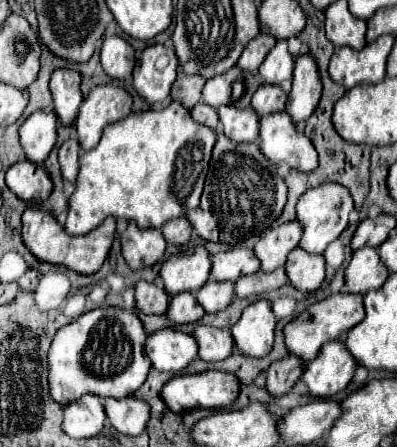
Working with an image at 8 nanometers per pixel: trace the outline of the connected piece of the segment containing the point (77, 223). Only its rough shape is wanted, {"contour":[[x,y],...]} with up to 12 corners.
{"contour":[[179,101],[81,153],[67,233],[199,205],[217,131]]}

